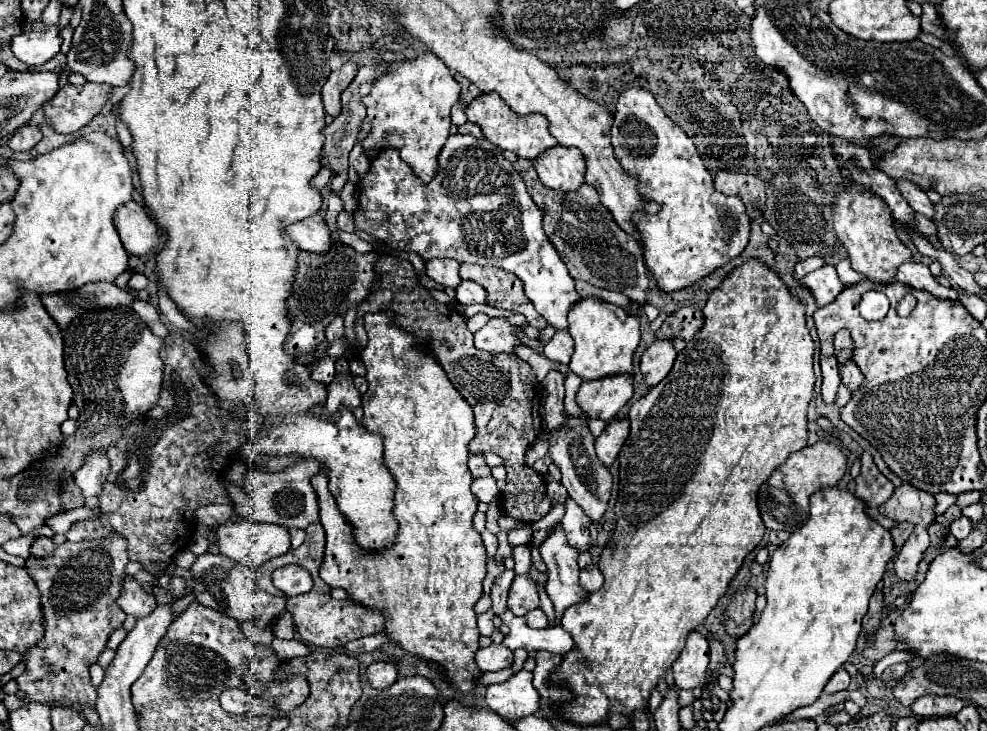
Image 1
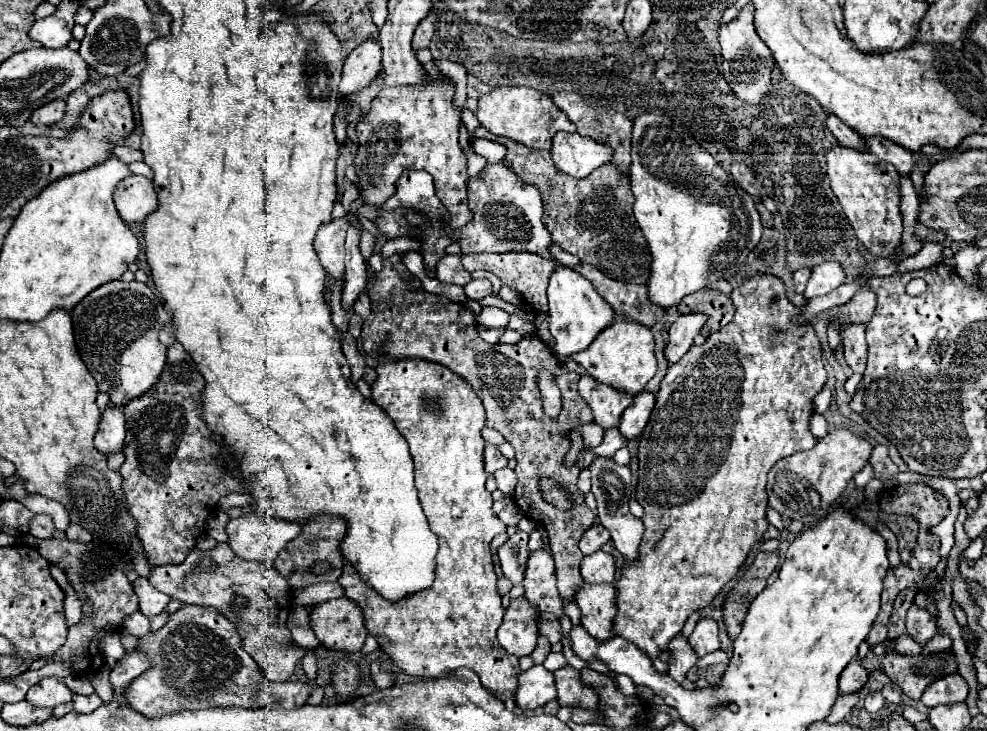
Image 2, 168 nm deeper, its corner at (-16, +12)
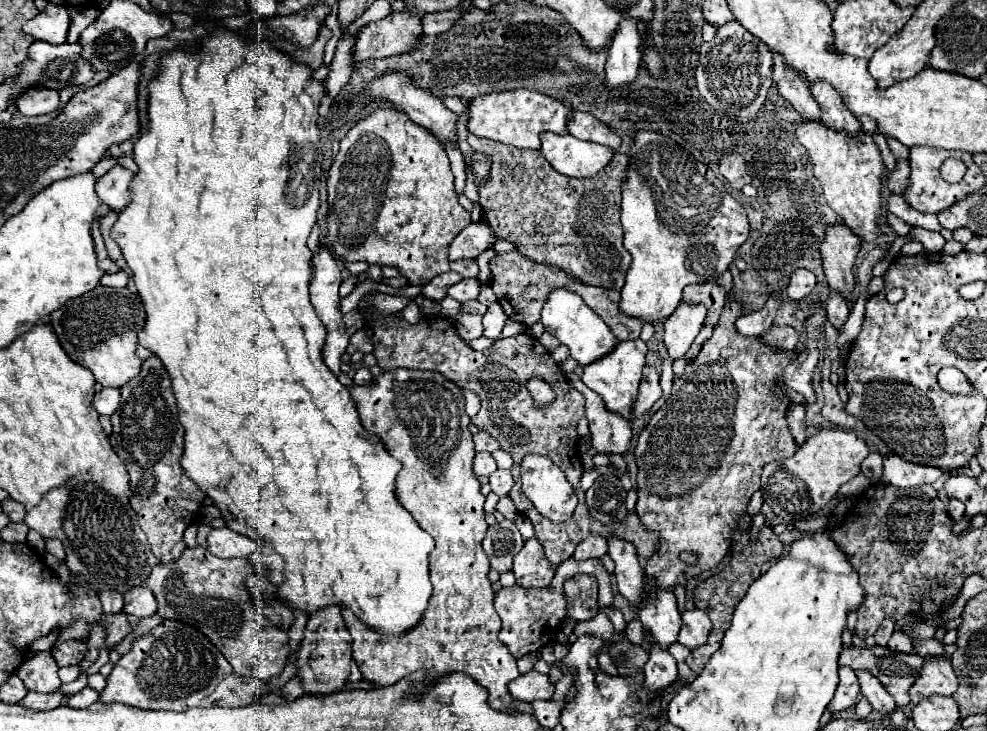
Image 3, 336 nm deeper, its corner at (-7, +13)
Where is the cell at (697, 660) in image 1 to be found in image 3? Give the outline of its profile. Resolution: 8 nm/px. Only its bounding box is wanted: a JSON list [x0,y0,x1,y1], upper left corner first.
[679,610,711,650]

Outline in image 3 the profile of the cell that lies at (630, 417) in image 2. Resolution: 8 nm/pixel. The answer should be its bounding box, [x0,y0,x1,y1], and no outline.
[631,366,661,418]

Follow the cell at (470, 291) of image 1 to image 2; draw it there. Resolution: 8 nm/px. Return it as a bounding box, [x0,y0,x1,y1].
[464,279,492,301]

